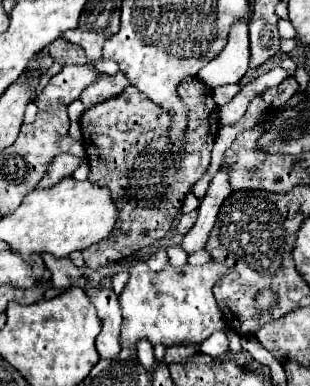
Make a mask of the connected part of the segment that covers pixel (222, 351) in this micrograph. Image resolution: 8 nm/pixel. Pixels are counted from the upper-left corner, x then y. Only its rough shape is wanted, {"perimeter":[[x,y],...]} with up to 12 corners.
{"perimeter":[[213,332],[199,350],[215,360],[227,356],[227,334]]}

